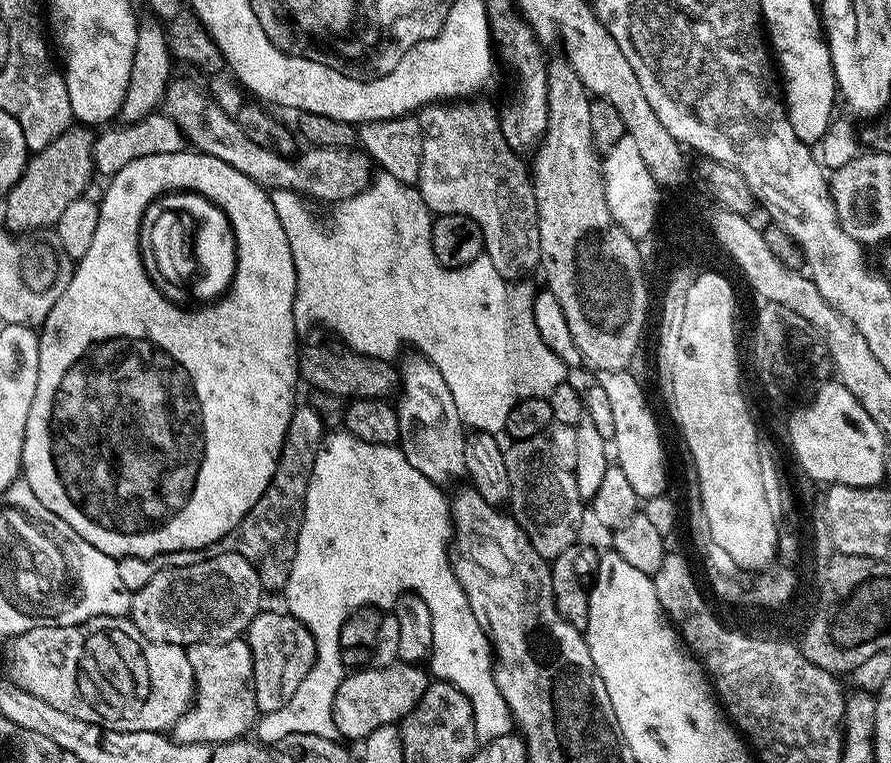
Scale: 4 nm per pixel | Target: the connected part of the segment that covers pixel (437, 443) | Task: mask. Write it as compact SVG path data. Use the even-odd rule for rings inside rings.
M415 350L399 361L398 371L400 404L395 405L400 427L398 447L402 454L406 454L406 462L437 486L444 486L455 476L463 477L466 425L460 420L446 380L426 357Z

